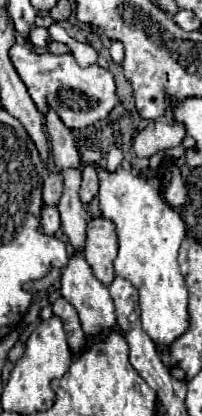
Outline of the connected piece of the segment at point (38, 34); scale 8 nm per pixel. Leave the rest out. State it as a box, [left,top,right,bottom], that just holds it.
[28,26,50,48]

